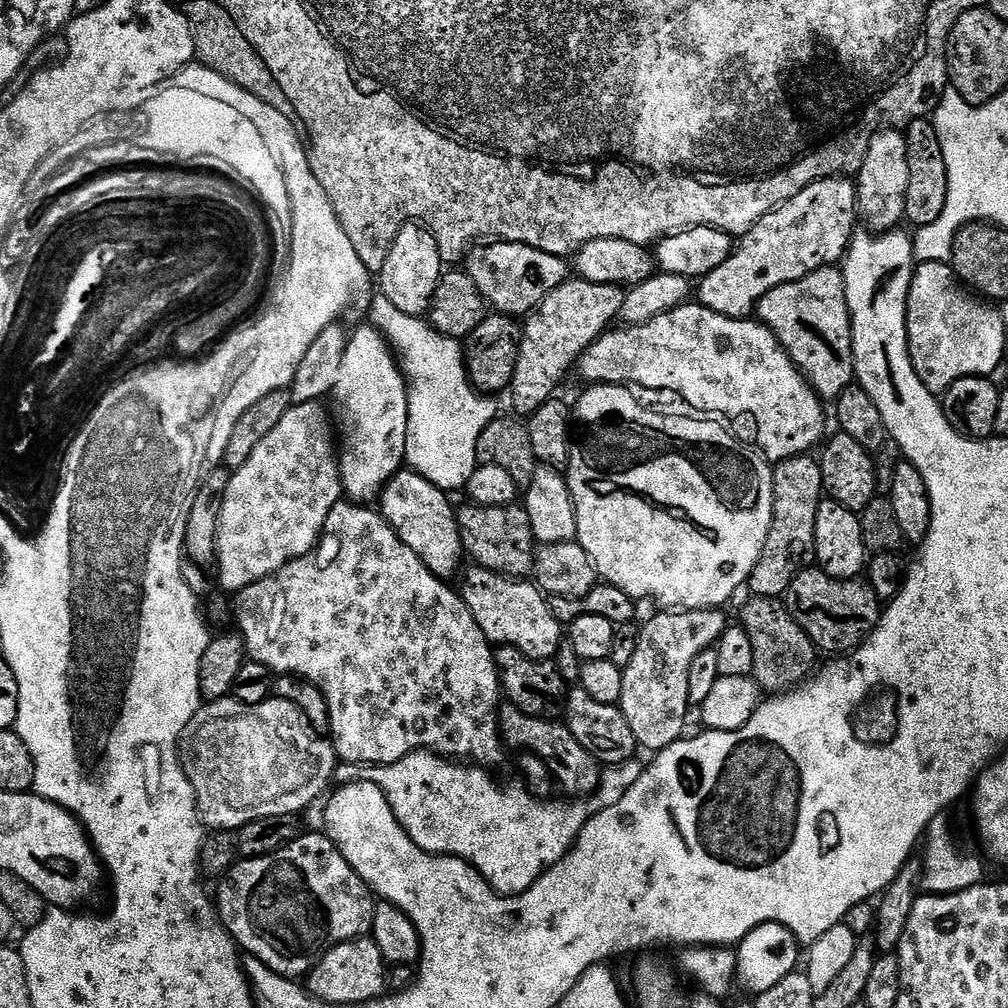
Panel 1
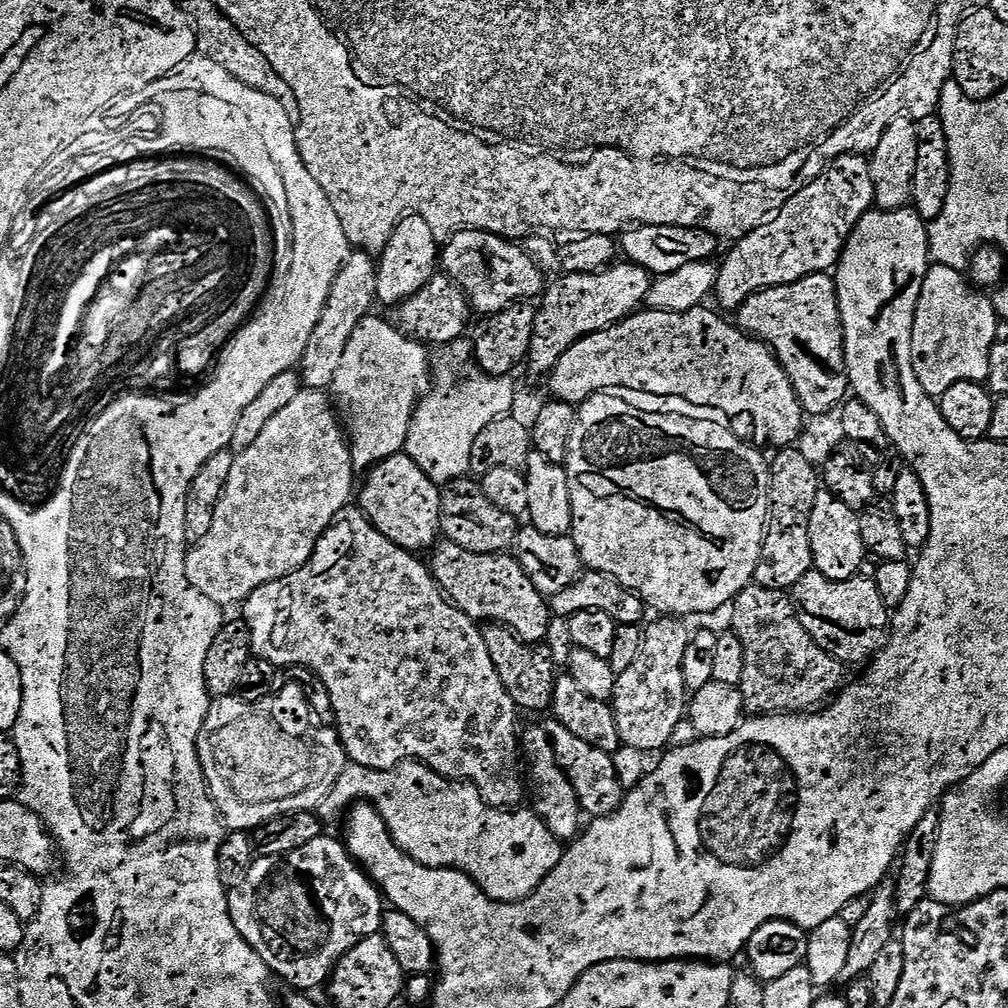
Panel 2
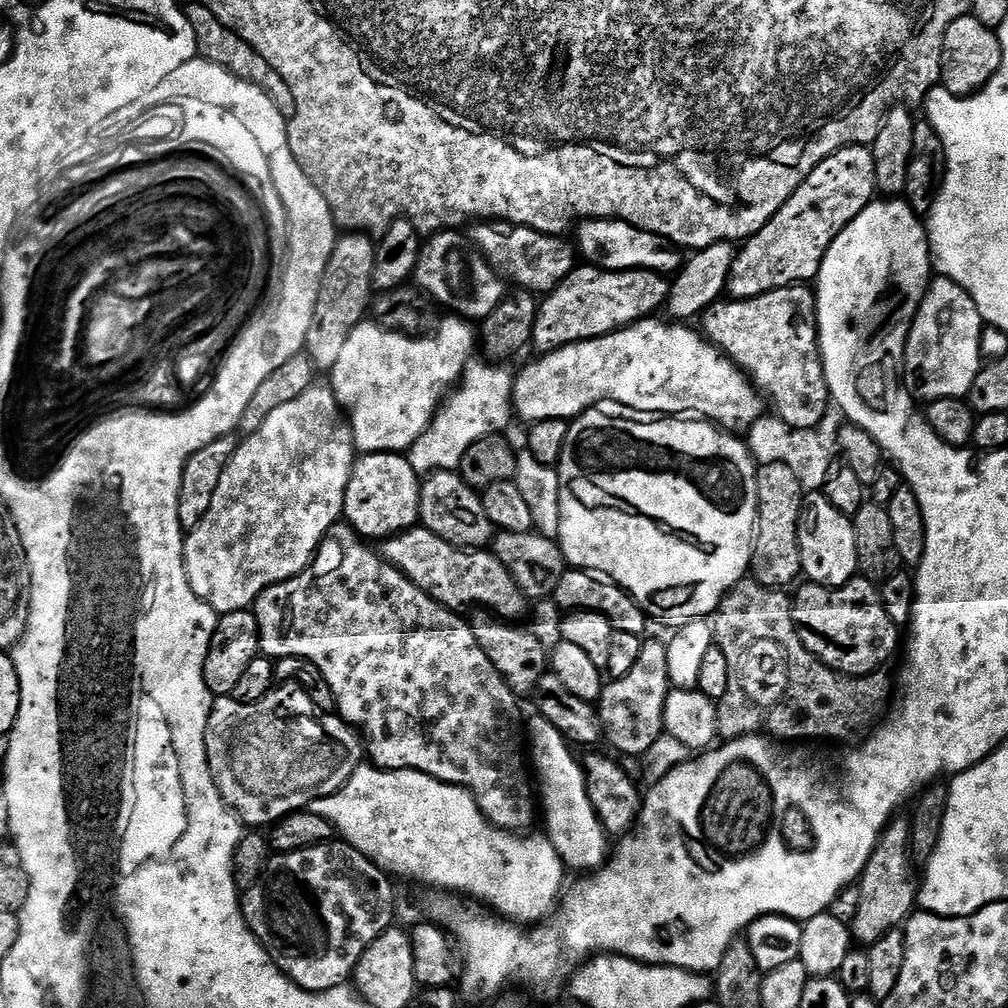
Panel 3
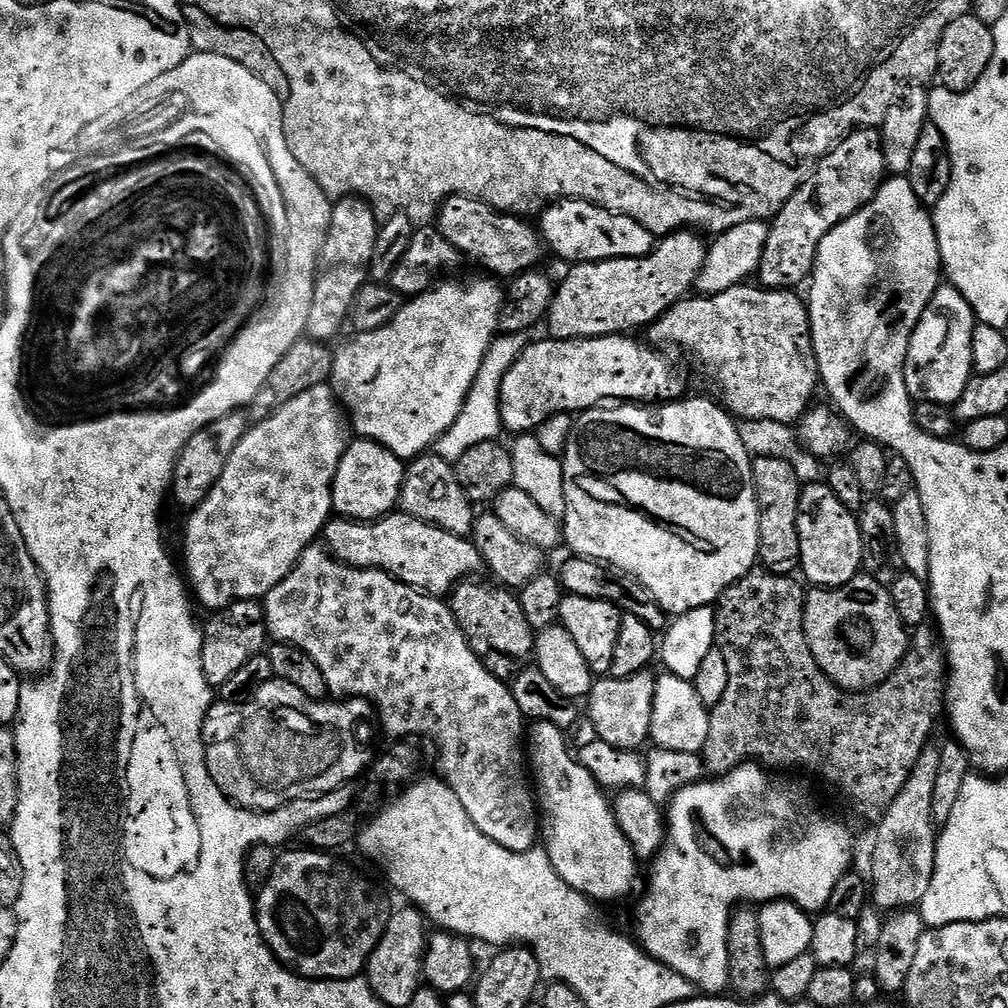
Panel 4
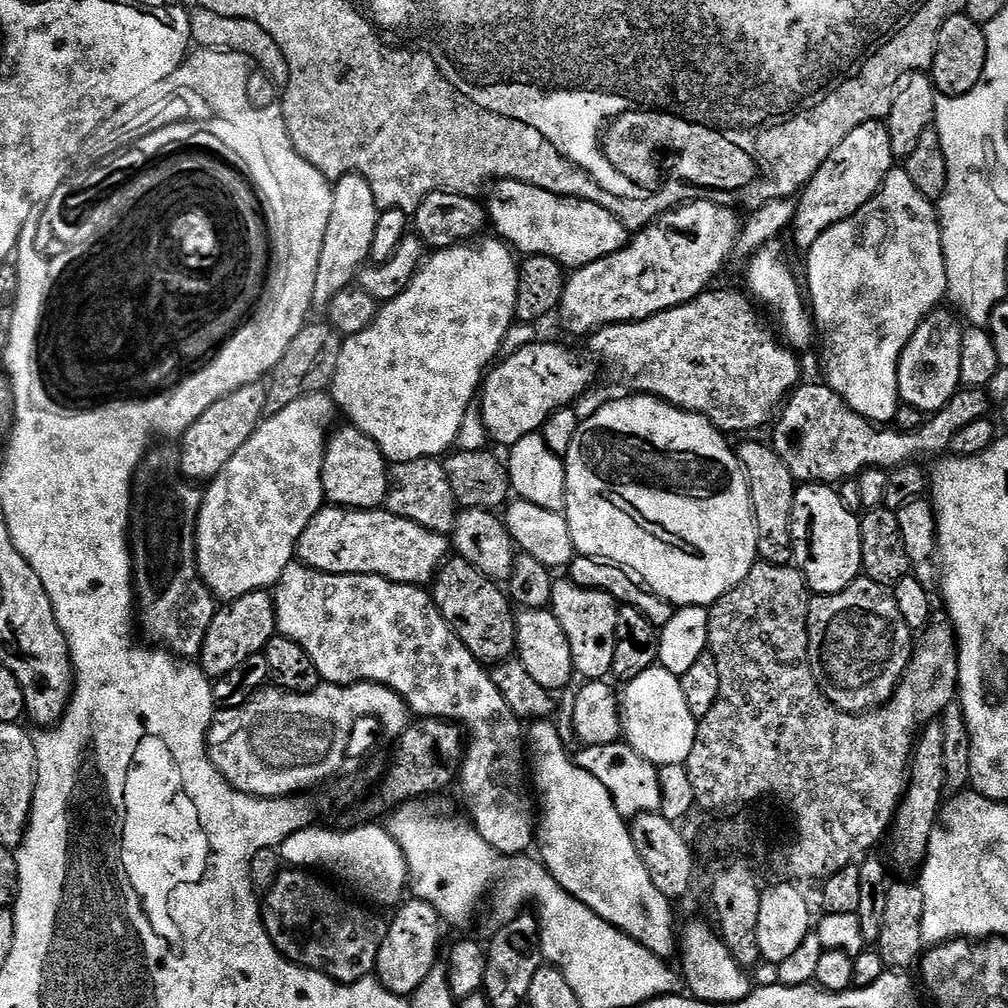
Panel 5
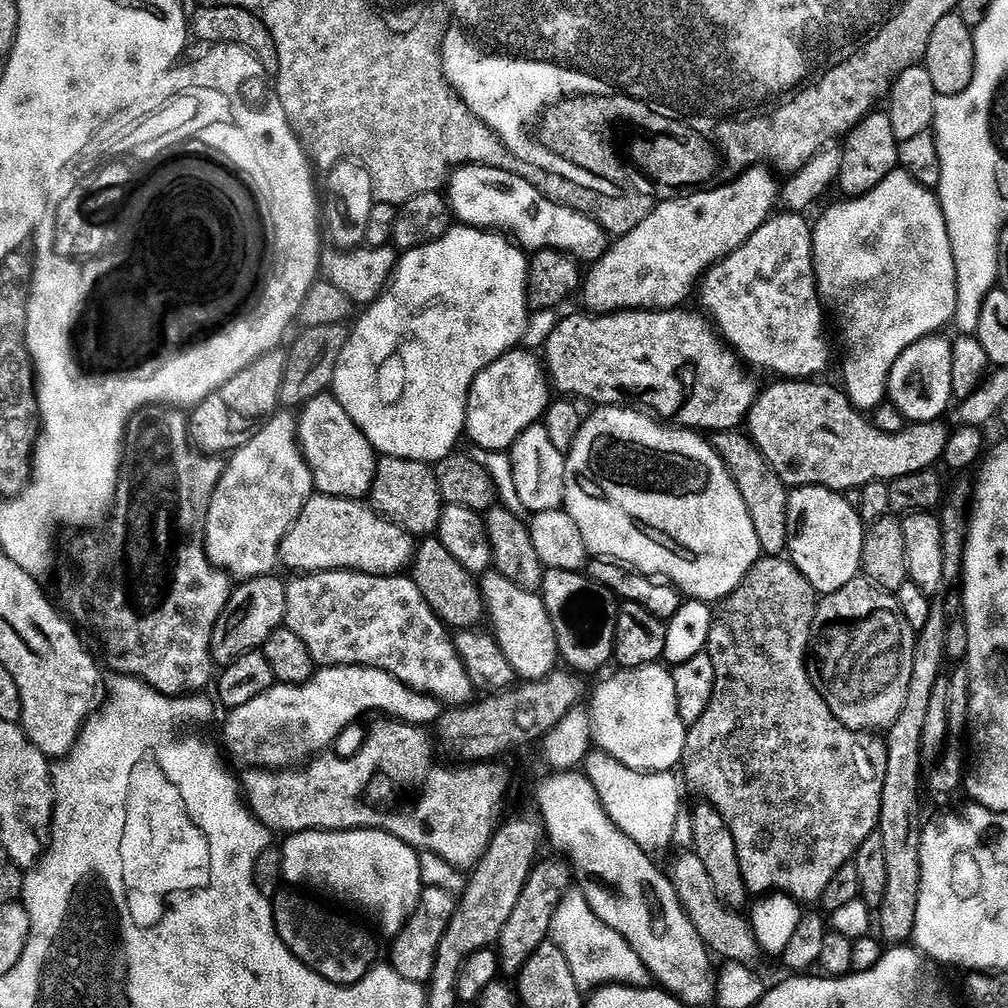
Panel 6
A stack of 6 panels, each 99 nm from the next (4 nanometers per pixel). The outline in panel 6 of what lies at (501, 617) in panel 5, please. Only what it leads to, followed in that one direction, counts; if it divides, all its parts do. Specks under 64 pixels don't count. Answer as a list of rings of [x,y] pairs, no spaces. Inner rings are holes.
[[[424,538],[419,541],[410,565],[410,579],[422,590],[422,598],[434,610],[443,624],[452,630],[476,630],[481,627],[480,619],[486,616],[484,594],[480,591],[477,577],[460,565],[458,558],[442,546],[439,538]]]

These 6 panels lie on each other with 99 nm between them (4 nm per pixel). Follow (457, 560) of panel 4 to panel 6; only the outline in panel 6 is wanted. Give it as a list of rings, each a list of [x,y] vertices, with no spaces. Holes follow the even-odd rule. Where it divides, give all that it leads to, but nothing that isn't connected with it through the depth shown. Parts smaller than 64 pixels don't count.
[[[314,494],[306,502],[302,514],[280,544],[279,563],[297,568],[300,574],[314,572],[365,572],[371,576],[394,576],[403,573],[414,559],[414,537],[359,500],[343,500]]]

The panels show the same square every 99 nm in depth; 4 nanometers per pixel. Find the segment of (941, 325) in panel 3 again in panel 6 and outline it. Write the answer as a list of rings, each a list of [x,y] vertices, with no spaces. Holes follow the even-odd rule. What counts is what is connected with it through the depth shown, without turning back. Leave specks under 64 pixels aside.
[[[944,334],[923,336],[914,346],[910,346],[894,362],[892,373],[888,375],[888,396],[894,406],[904,415],[905,421],[921,424],[939,420],[945,414],[948,403],[953,403],[951,374],[953,359],[951,339]]]

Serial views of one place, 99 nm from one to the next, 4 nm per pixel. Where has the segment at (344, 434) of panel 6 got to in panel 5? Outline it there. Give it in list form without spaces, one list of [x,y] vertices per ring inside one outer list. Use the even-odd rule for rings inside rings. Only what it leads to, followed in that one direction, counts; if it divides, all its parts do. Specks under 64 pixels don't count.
[[[351,426],[338,428],[329,435],[328,445],[324,447],[322,486],[325,501],[338,508],[379,509],[388,499],[389,461],[384,459],[378,445],[364,432]]]

